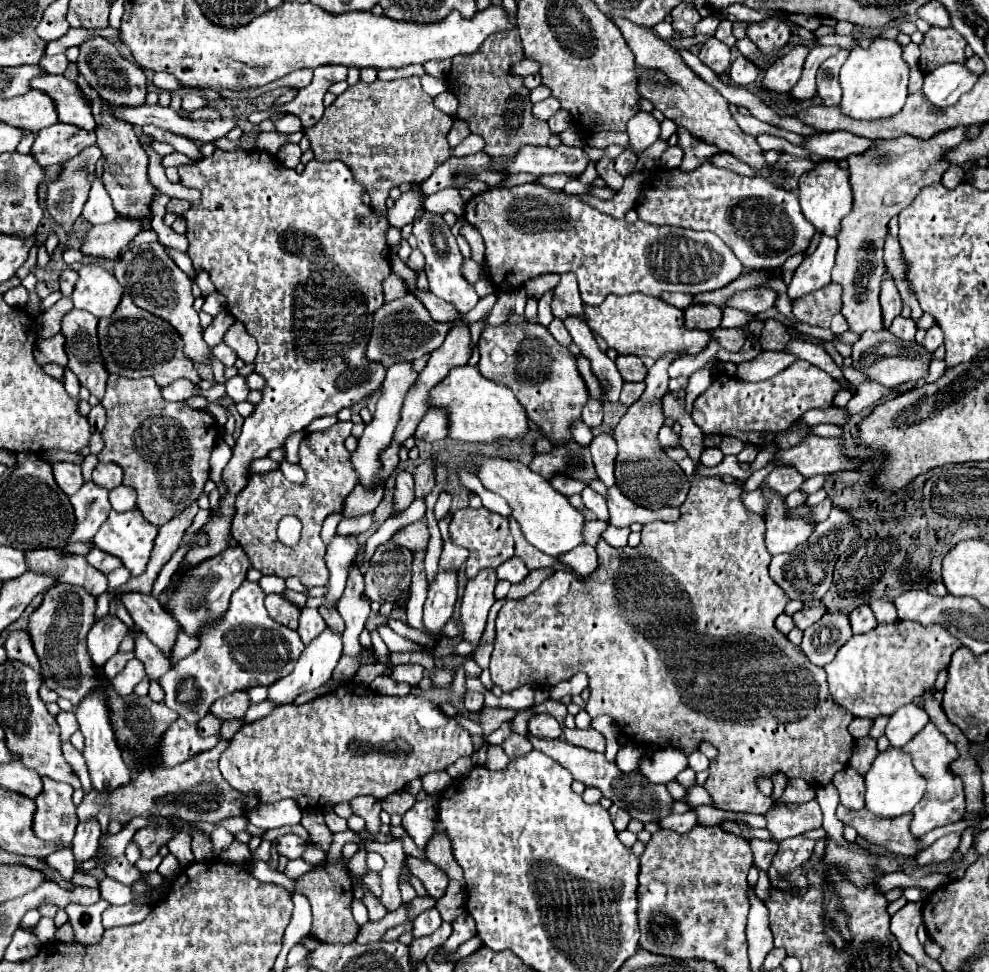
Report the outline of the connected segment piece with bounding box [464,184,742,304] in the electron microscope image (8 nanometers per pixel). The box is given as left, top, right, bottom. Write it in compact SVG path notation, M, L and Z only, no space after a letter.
M538 184L496 188L476 194L466 202L464 218L482 234L486 244L484 266L492 282L502 290L514 290L538 274L574 272L578 278L582 302L600 304L608 294L642 292L658 298L662 292L712 292L724 288L742 274L742 264L736 254L712 232L682 230L676 226L652 226L638 220L634 224L626 224L624 220L614 220L590 208L576 196L556 194Z

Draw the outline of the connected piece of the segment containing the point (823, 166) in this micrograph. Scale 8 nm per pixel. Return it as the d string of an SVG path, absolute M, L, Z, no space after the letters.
M836 160L816 162L816 166L808 174L800 176L798 198L800 198L800 206L808 222L812 222L816 230L820 230L822 234L836 236L840 218L844 218L852 210L852 190L848 184L848 172L840 168Z

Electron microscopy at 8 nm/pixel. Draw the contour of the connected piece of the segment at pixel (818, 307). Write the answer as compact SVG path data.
M830 282L828 286L824 286L824 290L814 290L812 294L804 294L804 298L796 298L796 302L792 302L794 316L800 322L830 328L832 316L838 314L842 306L840 296L840 286L836 282Z

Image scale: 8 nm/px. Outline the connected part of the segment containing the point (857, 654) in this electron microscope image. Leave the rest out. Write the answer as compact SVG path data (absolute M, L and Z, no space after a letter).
M906 620L878 624L868 634L852 636L838 650L832 664L824 666L830 694L836 704L854 716L876 718L880 714L892 714L896 708L910 704L930 690L936 674L948 666L950 654L960 646L960 640L952 638L940 624L922 626Z

